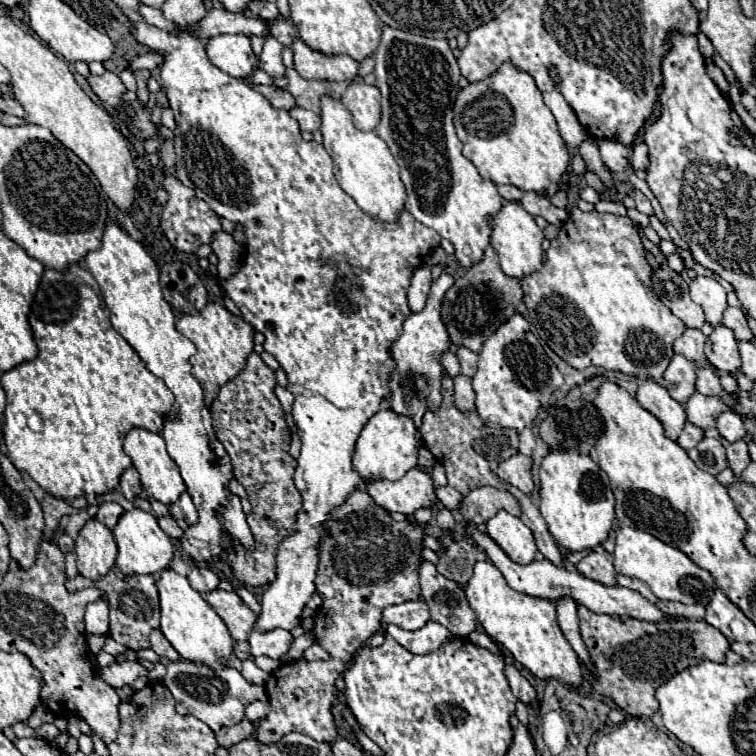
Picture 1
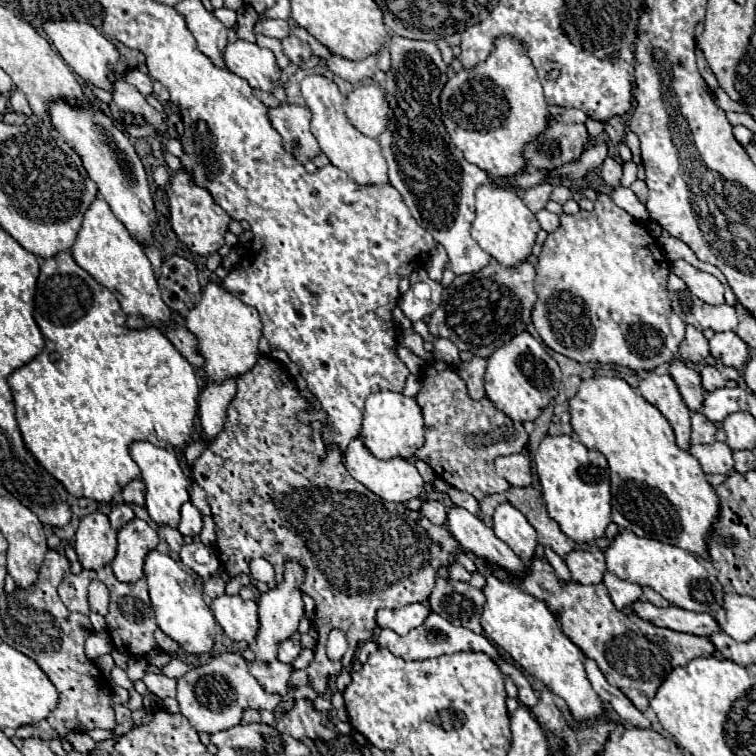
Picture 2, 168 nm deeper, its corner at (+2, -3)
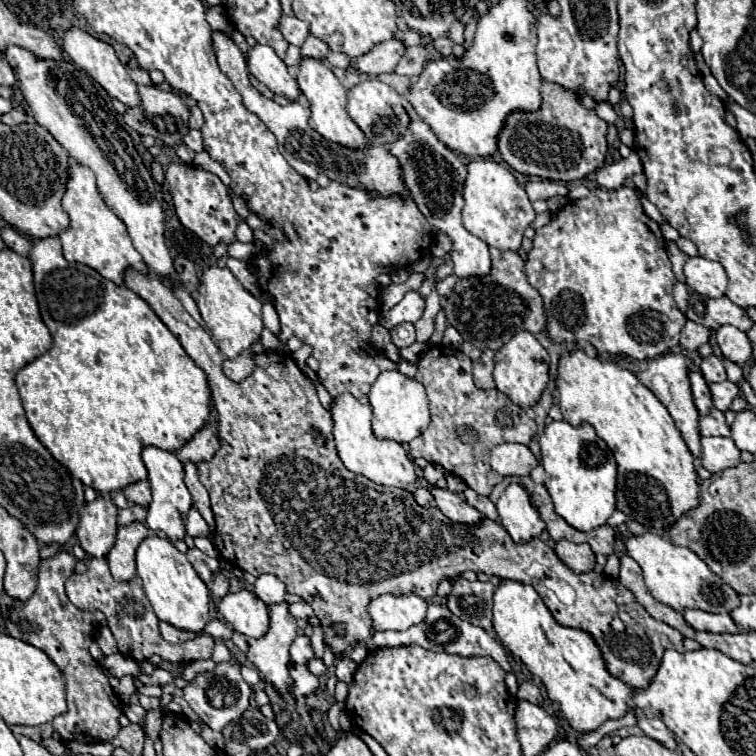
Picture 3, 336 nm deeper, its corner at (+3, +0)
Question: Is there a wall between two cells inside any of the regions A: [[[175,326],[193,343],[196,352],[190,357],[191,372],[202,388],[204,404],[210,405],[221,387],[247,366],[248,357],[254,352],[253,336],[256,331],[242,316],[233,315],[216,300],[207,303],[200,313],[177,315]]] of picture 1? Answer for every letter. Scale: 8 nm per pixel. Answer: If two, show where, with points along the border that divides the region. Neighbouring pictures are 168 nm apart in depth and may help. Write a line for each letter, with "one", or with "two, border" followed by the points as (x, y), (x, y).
A: one

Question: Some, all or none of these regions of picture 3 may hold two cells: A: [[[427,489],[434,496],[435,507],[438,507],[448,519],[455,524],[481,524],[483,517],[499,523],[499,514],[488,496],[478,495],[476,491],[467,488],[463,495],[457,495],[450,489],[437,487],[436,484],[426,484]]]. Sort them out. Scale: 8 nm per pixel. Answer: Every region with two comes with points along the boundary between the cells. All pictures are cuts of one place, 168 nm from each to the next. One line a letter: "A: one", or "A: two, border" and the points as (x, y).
A: two, border (462, 495), (472, 506), (483, 516)

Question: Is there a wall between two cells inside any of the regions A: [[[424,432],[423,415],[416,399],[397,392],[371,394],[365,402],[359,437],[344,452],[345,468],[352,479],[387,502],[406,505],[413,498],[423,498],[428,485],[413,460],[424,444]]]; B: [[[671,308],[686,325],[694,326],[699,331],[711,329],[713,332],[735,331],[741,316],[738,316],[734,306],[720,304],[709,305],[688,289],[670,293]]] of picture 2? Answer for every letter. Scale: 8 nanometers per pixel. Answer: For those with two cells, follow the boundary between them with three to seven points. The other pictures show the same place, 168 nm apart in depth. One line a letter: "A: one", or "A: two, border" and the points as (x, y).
A: two, border (359, 436), (364, 447), (379, 459), (390, 459), (397, 456), (412, 461)
B: one

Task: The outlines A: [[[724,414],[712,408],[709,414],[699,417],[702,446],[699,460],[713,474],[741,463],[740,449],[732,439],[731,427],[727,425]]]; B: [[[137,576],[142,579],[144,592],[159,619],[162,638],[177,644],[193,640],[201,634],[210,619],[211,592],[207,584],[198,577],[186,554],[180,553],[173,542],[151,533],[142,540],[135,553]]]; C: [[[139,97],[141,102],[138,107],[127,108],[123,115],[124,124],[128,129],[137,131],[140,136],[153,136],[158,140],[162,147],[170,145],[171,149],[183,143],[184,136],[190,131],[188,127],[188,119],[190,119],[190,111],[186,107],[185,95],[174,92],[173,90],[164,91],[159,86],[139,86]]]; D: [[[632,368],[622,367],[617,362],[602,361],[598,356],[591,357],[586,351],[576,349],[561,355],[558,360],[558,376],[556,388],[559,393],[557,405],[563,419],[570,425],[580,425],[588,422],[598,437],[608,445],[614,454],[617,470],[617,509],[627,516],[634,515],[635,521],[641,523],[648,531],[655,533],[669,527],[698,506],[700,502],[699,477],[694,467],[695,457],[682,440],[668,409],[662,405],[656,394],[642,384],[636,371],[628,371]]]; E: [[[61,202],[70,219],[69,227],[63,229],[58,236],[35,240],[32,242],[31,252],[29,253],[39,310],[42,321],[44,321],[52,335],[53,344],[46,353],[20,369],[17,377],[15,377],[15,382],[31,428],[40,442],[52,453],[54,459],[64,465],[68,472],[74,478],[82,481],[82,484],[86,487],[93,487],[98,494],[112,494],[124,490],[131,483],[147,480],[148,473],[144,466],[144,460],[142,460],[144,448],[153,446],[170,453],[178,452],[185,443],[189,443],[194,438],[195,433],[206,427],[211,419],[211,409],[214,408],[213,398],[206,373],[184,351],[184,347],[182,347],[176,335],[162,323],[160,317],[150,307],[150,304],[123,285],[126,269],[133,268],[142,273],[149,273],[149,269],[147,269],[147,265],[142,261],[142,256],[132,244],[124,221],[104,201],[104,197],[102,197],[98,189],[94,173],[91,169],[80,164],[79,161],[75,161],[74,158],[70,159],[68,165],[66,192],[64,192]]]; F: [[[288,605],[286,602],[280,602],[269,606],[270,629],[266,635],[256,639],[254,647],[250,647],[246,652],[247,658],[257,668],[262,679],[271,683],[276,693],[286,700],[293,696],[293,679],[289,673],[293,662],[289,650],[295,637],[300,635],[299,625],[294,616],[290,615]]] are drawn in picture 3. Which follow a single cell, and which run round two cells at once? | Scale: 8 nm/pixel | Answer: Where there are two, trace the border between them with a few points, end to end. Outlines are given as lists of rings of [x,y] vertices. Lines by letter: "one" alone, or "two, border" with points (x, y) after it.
A: two, border (701, 436), (716, 435), (730, 436)
B: two, border (159, 621), (165, 620), (179, 628), (193, 631), (196, 634)
C: one
D: one
E: two, border (57, 236), (62, 254), (66, 259), (87, 264), (104, 277), (122, 285)
F: one

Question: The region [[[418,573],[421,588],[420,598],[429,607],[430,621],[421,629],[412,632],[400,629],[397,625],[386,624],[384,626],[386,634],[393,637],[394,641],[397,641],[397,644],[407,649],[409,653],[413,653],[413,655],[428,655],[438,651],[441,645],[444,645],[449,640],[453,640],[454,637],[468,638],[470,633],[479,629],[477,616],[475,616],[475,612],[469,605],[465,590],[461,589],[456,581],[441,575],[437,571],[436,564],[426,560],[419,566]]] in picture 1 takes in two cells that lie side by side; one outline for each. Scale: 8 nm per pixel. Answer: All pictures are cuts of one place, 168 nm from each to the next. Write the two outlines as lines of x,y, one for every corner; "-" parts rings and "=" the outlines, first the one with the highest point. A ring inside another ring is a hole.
426,560
419,566
418,573
420,598
429,607
430,620
447,627
454,637
468,638
470,633
479,629
465,590
456,581
441,575
436,564
=
433,620
428,621
421,629
412,632
400,629
397,625
386,624
384,632
413,655
434,653
441,648
441,645
454,638
453,633
447,627

